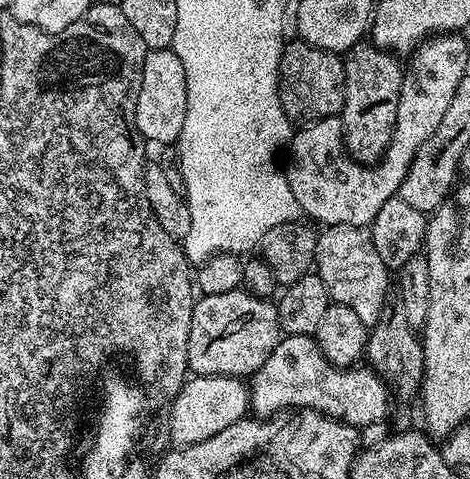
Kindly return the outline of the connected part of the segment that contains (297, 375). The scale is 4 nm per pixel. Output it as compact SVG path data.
M286 335L277 343L275 350L271 354L271 358L267 358L267 362L263 362L263 366L259 366L259 370L254 372L251 379L248 381L249 386L249 403L252 411L256 413L258 417L268 418L275 416L279 412L286 410L300 410L302 408L310 408L312 412L323 412L326 416L334 416L336 420L343 420L347 424L352 424L354 428L360 430L363 426L371 426L371 422L379 422L385 420L388 417L389 412L389 400L391 401L391 393L388 384L373 371L372 367L354 366L348 370L344 368L337 368L331 362L327 362L327 358L321 353L321 348L318 346L316 339L313 336L291 336Z

